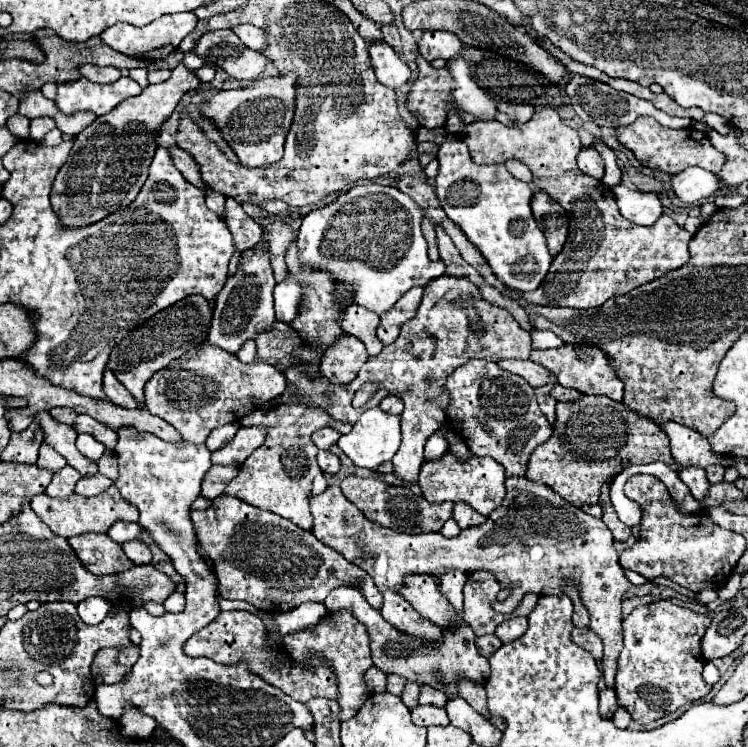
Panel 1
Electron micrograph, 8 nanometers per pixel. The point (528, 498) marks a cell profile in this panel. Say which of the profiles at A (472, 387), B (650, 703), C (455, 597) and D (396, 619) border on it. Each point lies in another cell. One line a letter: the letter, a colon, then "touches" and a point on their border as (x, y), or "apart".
A: touches (515, 476)
B: touches (619, 653)
C: touches (452, 569)
D: touches (390, 590)

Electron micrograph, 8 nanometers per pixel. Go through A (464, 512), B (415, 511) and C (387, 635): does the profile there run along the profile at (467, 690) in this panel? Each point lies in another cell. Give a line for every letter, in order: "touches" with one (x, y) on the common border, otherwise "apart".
A: apart
B: apart
C: touches (468, 679)

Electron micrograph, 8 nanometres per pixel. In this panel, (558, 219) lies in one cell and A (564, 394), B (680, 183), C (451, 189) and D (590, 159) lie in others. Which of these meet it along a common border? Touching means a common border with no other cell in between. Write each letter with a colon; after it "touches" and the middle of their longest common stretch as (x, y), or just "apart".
A: apart
B: apart
C: touches (539, 227)
D: apart

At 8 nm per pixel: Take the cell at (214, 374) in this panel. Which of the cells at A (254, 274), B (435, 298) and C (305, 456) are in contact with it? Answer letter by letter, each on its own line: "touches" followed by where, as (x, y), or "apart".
A: touches (220, 347)
B: touches (285, 387)
C: touches (250, 412)

